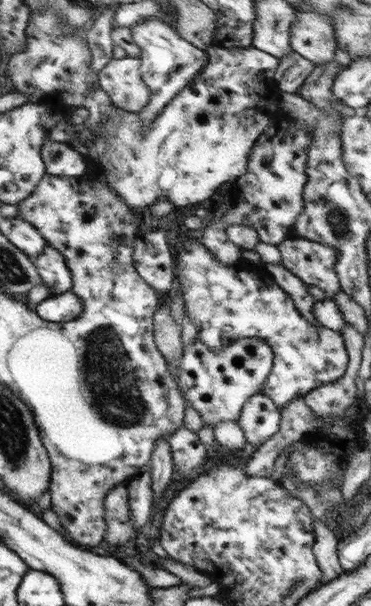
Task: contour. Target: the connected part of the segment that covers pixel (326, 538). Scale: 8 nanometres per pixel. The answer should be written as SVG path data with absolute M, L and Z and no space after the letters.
M315 518L316 526L316 558L320 562L324 578L321 580L320 587L329 583L337 576L345 572L338 556L338 543L341 539L337 539L337 535L332 531L332 524L320 521Z

